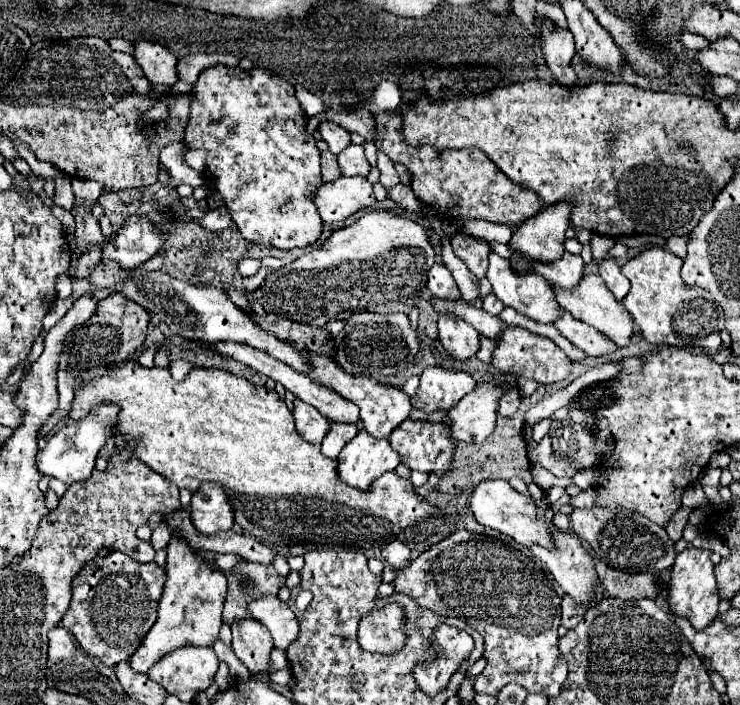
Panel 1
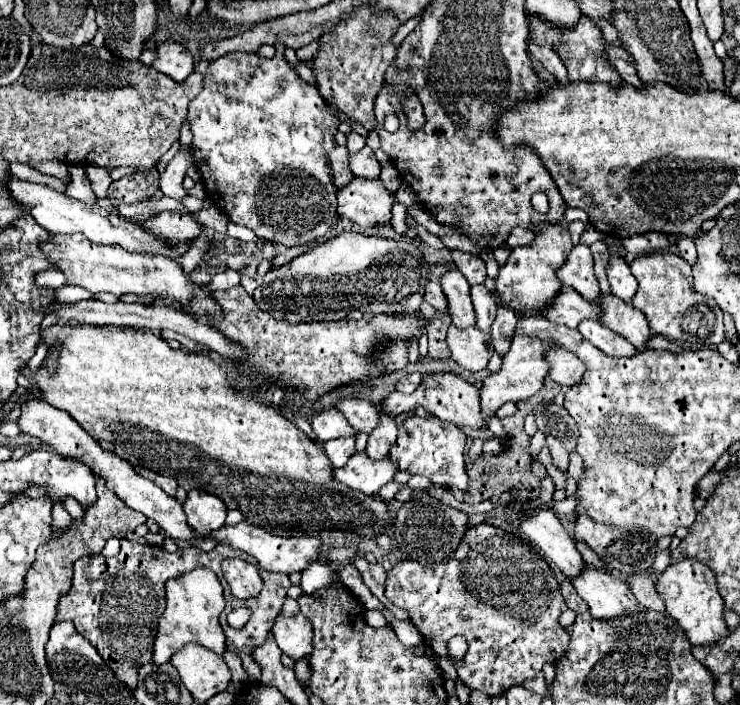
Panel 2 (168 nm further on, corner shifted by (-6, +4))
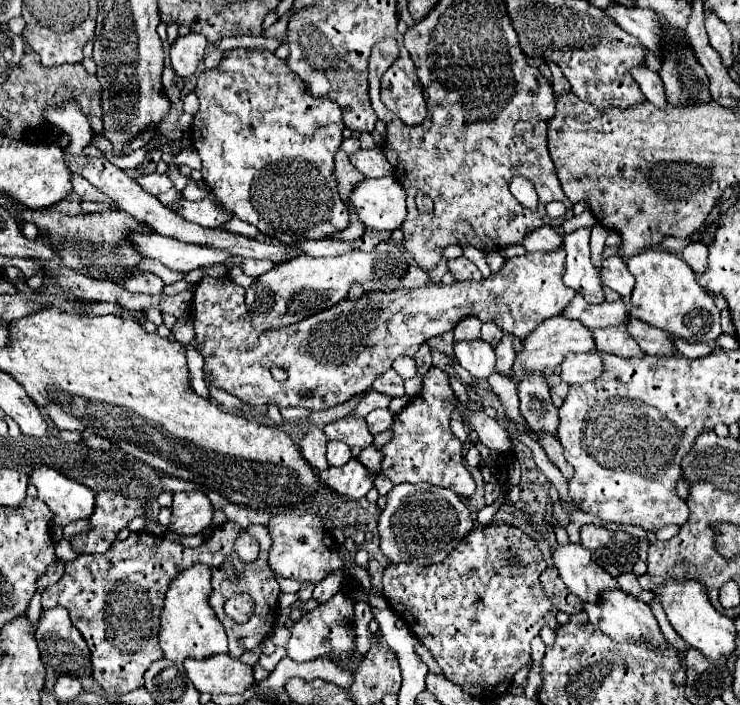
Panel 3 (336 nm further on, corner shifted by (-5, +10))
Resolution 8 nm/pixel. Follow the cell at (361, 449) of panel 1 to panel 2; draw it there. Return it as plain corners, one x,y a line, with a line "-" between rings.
357,451
351,455
345,467
335,469
335,479
351,489
357,489
365,495
375,495
385,483
389,483
397,473
397,463
389,457
381,461
369,459
365,451

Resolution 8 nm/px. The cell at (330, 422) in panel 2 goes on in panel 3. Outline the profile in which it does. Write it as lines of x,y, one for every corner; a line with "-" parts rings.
348,415
340,421
334,421
330,425
324,427
324,433
330,441
342,441
350,447
358,445
360,449
366,449
372,445
372,433
368,433
368,427
366,427
366,421
360,419
360,417
354,417
354,415

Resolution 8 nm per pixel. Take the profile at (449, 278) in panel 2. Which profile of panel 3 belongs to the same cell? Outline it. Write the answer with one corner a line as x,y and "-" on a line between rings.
464,317
454,329
454,339
456,341
480,339
480,325
482,325
482,321
478,317

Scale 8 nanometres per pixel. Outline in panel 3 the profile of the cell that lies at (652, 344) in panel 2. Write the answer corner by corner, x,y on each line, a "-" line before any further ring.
676,339
676,345
678,345
678,351
684,353
688,359
698,359
698,357
704,357
708,353
714,351
712,345
702,345
702,343
686,343
682,339

